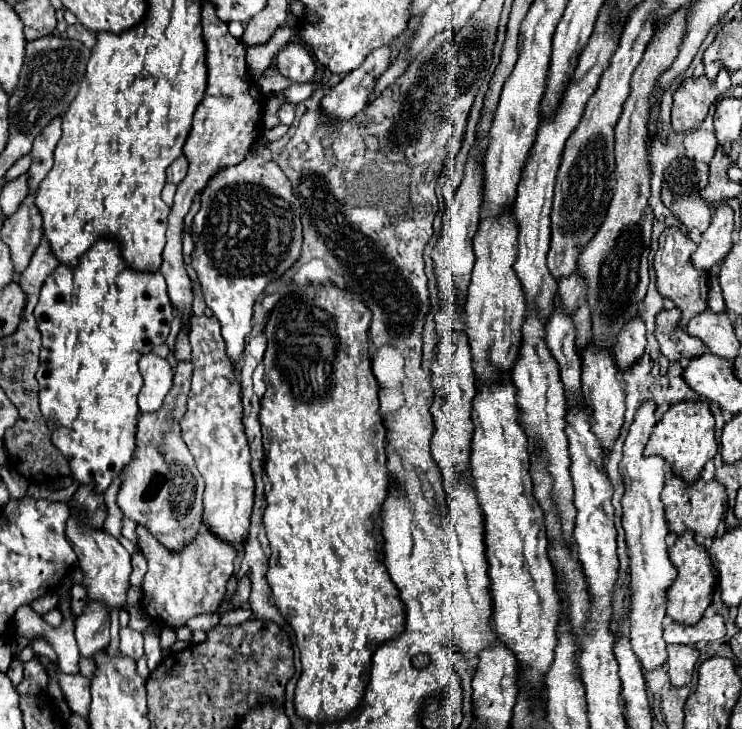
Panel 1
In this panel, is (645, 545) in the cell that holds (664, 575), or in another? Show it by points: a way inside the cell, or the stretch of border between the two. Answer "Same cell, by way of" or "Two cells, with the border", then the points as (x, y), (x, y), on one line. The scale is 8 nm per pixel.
Same cell, by way of (654, 560)

